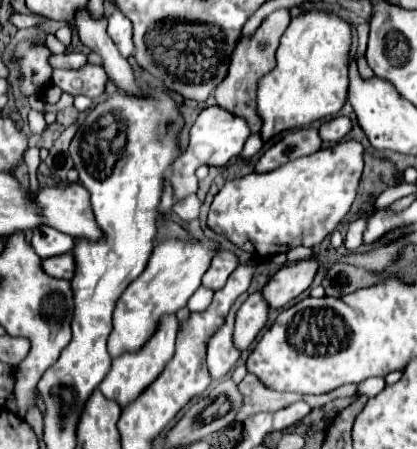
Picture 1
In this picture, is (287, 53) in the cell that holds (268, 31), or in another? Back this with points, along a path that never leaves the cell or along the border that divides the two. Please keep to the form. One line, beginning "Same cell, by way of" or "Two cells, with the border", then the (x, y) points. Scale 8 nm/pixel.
Two cells, with the border (261, 128), (262, 118), (258, 113), (257, 106), (258, 83), (275, 69), (276, 53), (280, 46), (282, 35), (291, 23), (291, 16)

